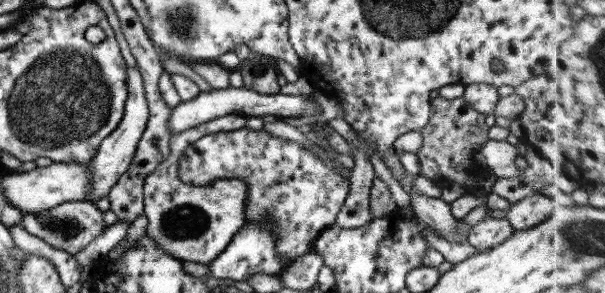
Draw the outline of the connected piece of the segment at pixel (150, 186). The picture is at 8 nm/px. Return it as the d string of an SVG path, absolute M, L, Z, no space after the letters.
M229 114L214 118L173 136L170 154L143 184L144 212L148 219L147 233L157 246L174 258L209 265L230 244L233 236L245 225L248 185L242 179L213 180L206 186L184 184L178 176L179 156L187 146L200 138L218 132L234 132L245 128L247 116Z

